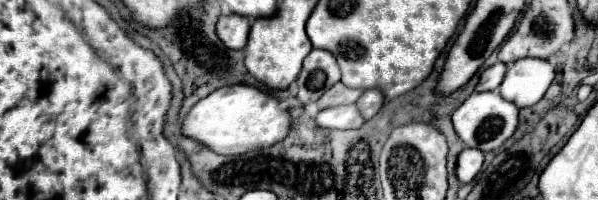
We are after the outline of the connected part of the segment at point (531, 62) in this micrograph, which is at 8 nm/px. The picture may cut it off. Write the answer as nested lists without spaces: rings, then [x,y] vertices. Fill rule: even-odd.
[[[524,58],[508,66],[500,94],[504,100],[514,102],[518,108],[534,106],[542,100],[554,80],[554,66],[548,60]]]

